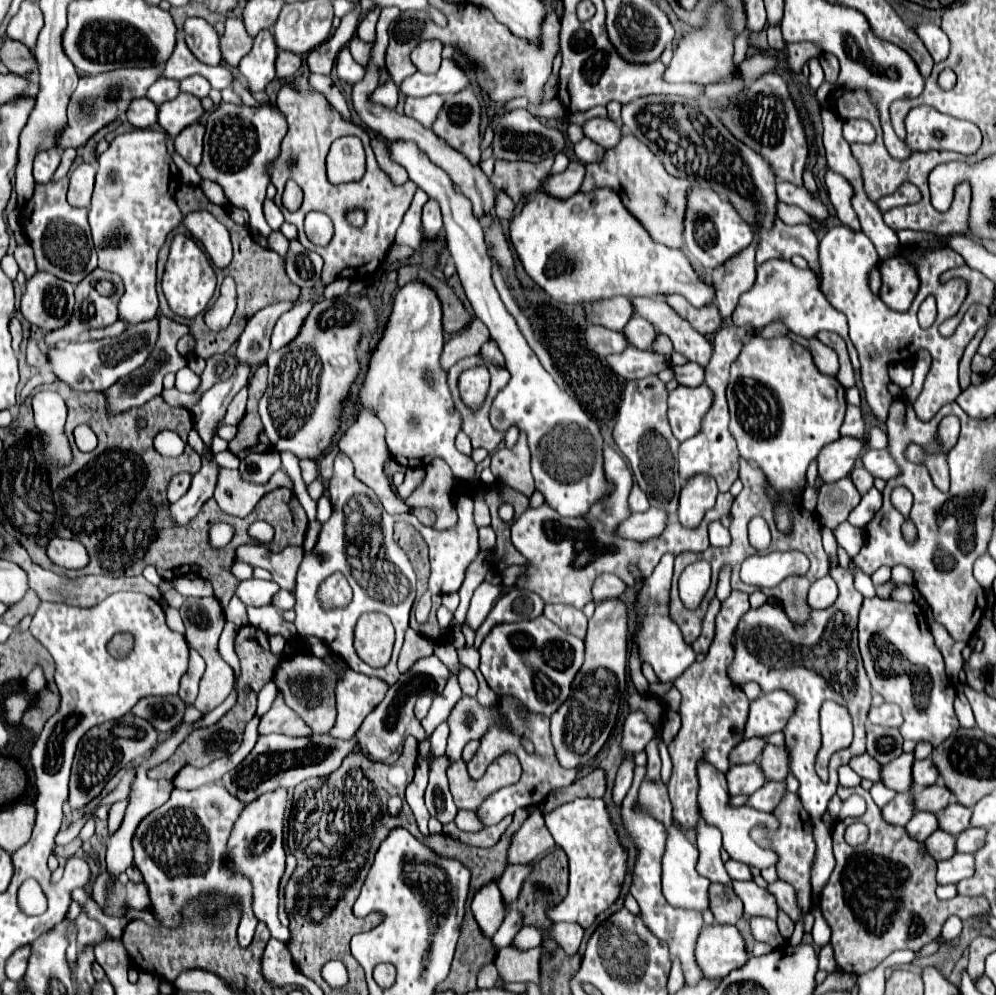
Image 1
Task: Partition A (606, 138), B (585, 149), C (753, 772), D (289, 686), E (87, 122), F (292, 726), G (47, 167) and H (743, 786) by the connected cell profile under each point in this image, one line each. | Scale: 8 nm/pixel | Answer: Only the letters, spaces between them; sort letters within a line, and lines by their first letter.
A
B
C H
D
E
F
G

